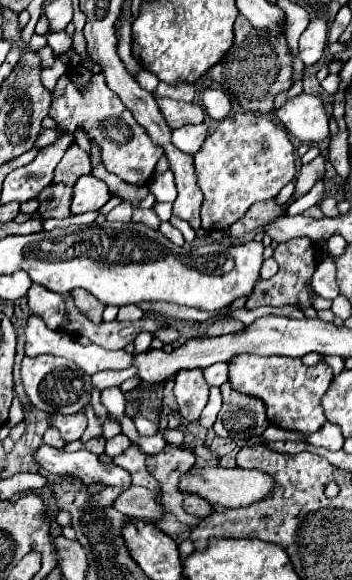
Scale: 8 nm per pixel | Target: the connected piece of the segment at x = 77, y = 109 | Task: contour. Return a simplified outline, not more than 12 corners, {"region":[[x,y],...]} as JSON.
{"region":[[95,74],[83,94],[69,82],[49,116],[81,124],[105,168],[141,186],[163,148]]}

